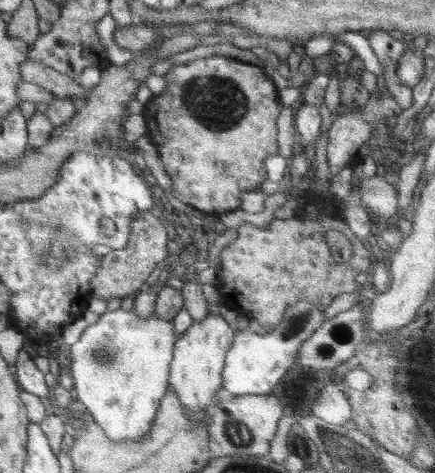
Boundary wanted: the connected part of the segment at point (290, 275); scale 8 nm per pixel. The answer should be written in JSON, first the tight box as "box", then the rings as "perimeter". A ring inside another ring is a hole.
{"box":[218,193,374,333],"perimeter":[[[305,193],[303,198],[316,205],[320,214],[318,220],[312,220],[299,211],[292,219],[274,219],[265,229],[243,223],[237,229],[236,239],[221,250],[218,283],[223,275],[228,277],[226,283],[220,283],[224,295],[228,295],[230,286],[230,301],[224,299],[223,305],[226,310],[240,311],[247,318],[256,319],[268,333],[272,333],[282,321],[288,305],[308,299],[325,310],[334,297],[342,293],[356,293],[360,289],[356,275],[366,274],[374,260],[367,244],[357,238],[345,219],[337,214],[336,207],[341,204],[336,198],[329,193]],[[328,231],[340,231],[353,245],[349,261],[338,263],[332,258],[324,237]]]}

